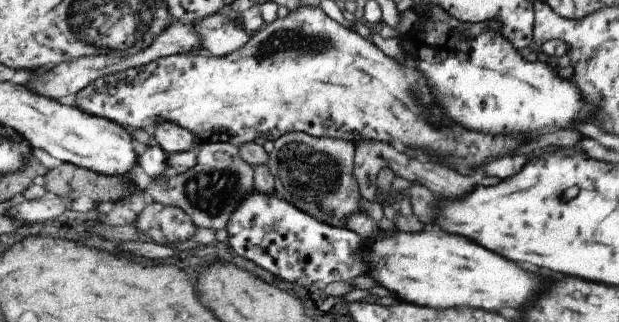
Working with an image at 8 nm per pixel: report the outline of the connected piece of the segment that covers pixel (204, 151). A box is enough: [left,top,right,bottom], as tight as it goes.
[145,142,254,230]

